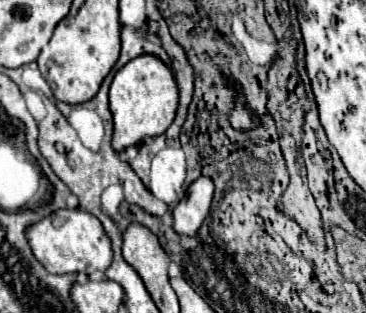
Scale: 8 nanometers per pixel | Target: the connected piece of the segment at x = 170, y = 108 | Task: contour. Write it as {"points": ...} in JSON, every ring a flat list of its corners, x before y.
{"points":[[144,53,128,61,114,75,114,81,110,85,110,111,114,115,112,147,116,151,122,151,126,149,126,145,138,145,146,137,156,137,164,133,176,117,178,97,178,83,172,69,156,55]]}

